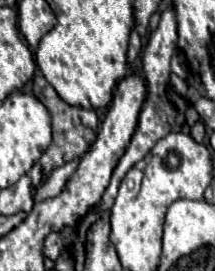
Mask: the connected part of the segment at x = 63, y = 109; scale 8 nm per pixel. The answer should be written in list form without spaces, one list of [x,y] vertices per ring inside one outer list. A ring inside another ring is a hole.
[[[37,73],[35,79],[33,79],[33,93],[47,107],[47,111],[49,111],[49,115],[53,119],[53,141],[39,159],[39,163],[43,165],[43,171],[49,173],[49,171],[53,171],[53,169],[57,169],[57,167],[61,167],[61,165],[65,165],[69,161],[79,159],[85,153],[85,149],[89,149],[89,145],[95,141],[95,129],[91,125],[83,123],[83,115],[87,115],[87,111],[67,105],[57,95],[57,91],[45,81],[45,77],[41,77],[41,73]]]

